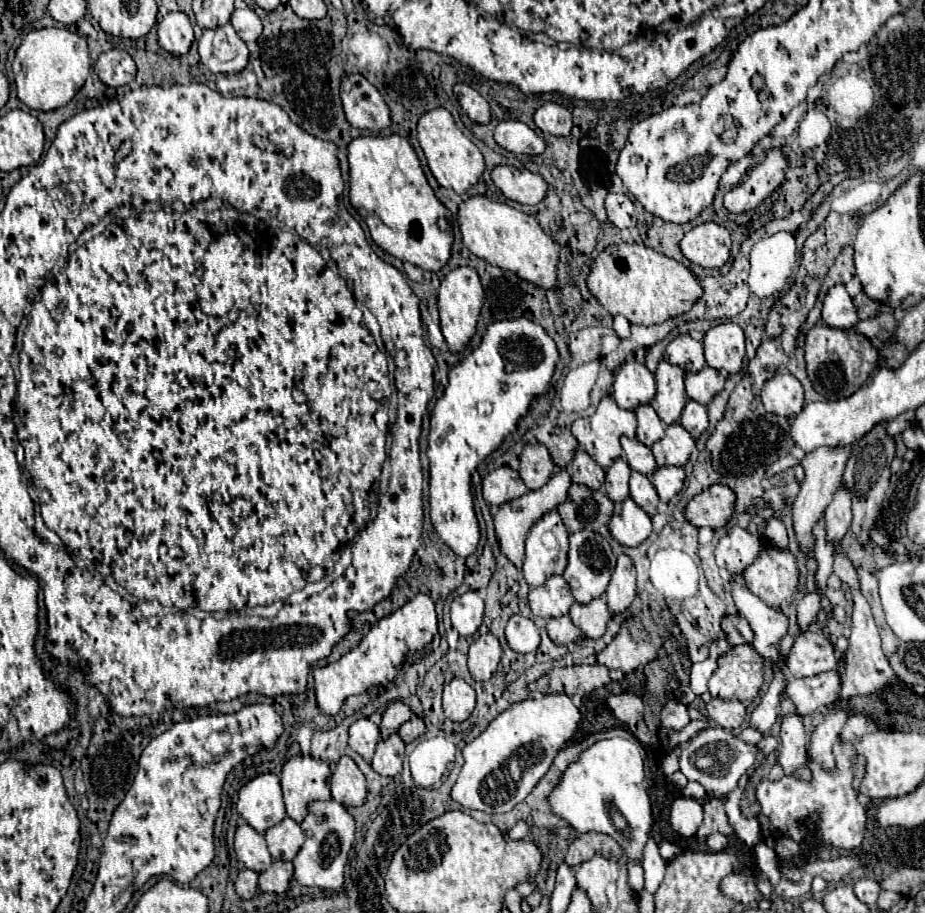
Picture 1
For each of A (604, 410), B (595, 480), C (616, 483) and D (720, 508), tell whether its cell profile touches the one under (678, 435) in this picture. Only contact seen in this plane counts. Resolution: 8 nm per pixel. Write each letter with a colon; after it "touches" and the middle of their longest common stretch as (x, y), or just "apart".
A: apart
B: apart
C: apart
D: apart

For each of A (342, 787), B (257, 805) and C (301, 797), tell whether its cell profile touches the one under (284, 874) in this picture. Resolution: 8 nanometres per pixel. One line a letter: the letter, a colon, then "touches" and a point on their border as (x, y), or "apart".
A: apart
B: apart
C: apart

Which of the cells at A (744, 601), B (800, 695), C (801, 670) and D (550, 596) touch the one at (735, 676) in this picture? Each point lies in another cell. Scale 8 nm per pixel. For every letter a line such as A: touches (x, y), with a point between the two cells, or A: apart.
A: touches (757, 652)
B: apart
C: apart
D: apart

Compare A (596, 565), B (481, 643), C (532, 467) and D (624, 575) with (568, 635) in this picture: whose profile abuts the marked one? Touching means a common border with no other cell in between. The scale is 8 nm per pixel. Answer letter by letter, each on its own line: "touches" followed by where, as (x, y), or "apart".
A: apart
B: apart
C: apart
D: apart

